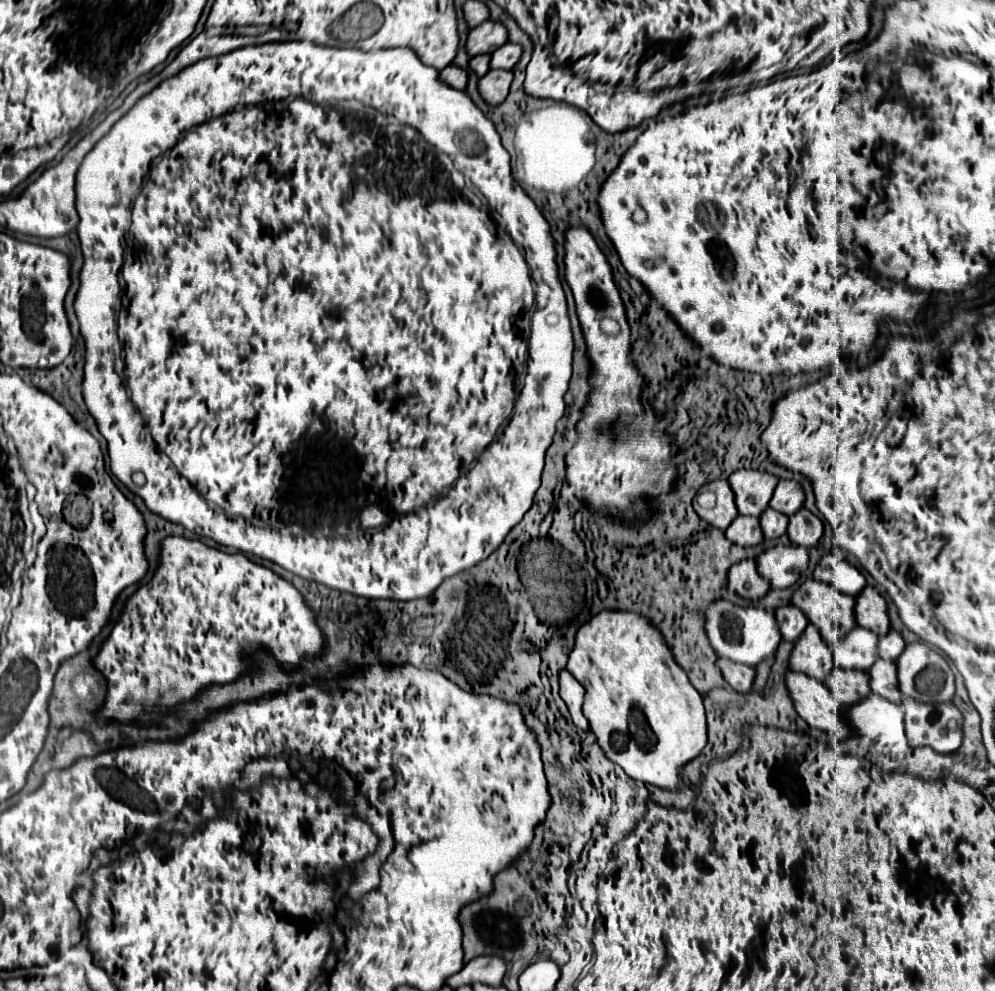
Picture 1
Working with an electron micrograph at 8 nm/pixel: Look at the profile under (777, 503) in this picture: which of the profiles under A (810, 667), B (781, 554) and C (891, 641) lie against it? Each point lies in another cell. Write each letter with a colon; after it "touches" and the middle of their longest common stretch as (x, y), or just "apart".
A: apart
B: apart
C: apart

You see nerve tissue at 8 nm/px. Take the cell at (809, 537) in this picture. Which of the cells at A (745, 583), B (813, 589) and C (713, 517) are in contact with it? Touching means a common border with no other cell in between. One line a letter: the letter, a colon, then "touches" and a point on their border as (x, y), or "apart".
A: apart
B: apart
C: apart

